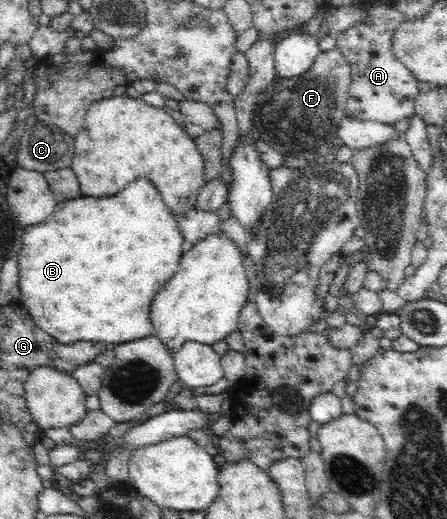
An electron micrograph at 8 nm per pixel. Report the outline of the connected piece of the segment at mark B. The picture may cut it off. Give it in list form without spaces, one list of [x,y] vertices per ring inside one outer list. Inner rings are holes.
[[[135,180],[123,192],[107,198],[83,197],[58,203],[43,222],[23,228],[23,250],[19,252],[19,304],[39,330],[61,345],[77,342],[119,345],[153,334],[147,318],[151,298],[175,275],[183,254],[182,236],[176,217],[163,202],[154,184]]]

